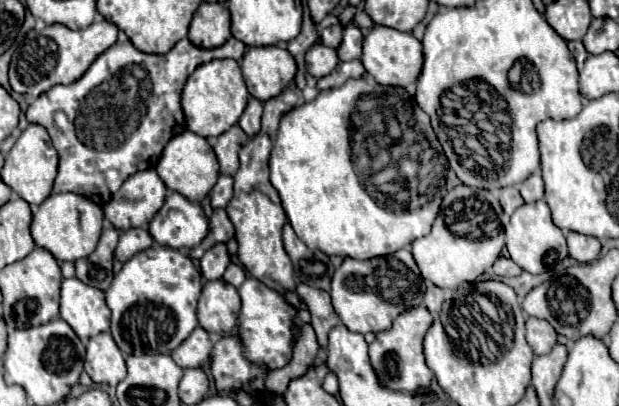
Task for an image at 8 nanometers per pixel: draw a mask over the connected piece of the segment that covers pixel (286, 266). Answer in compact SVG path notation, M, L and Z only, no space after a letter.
M254 135L248 139L248 143L240 149L240 169L234 175L234 197L230 199L226 211L236 227L236 239L238 239L238 259L244 265L244 269L264 281L270 287L276 287L276 291L284 293L286 289L294 291L294 269L288 253L282 245L282 225L286 223L286 213L280 205L278 191L272 187L268 179L268 157L272 149L272 139L268 135Z

